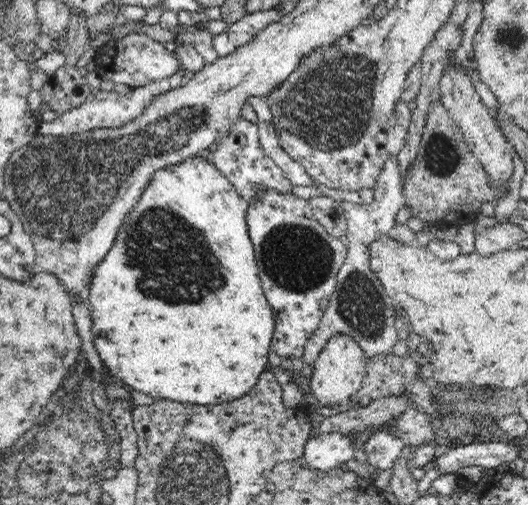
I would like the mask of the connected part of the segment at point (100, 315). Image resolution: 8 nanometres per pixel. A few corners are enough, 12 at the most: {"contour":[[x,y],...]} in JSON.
{"contour":[[156,171],[86,297],[120,384],[246,396],[276,319],[244,200]]}

